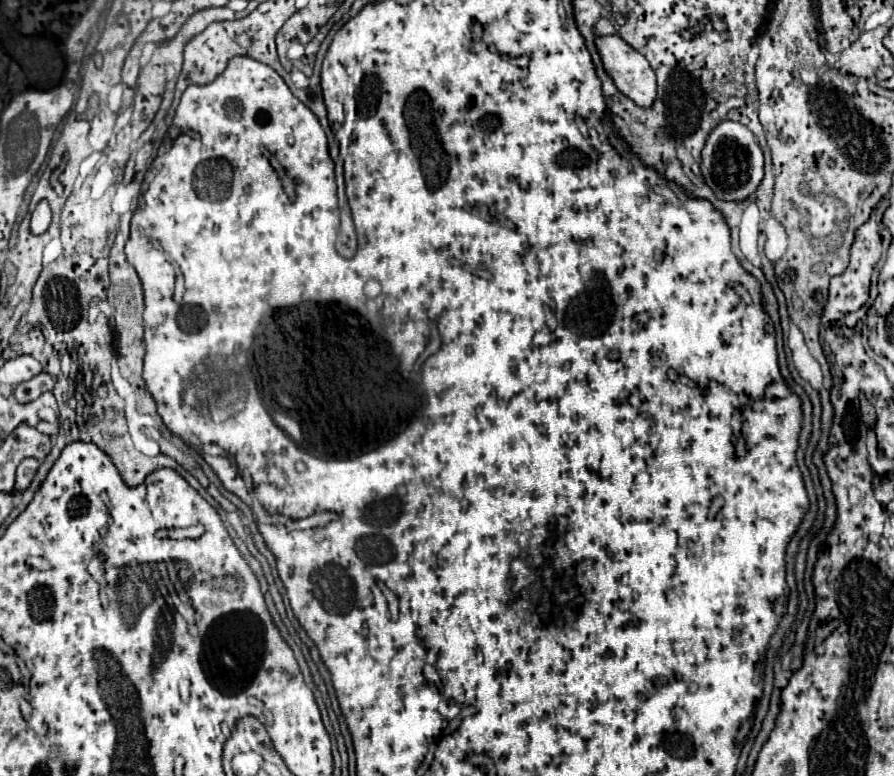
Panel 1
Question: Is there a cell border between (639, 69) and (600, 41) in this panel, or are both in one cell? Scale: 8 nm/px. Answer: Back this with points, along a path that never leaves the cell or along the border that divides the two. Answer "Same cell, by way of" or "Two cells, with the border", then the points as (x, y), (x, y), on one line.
Same cell, by way of (621, 55)

